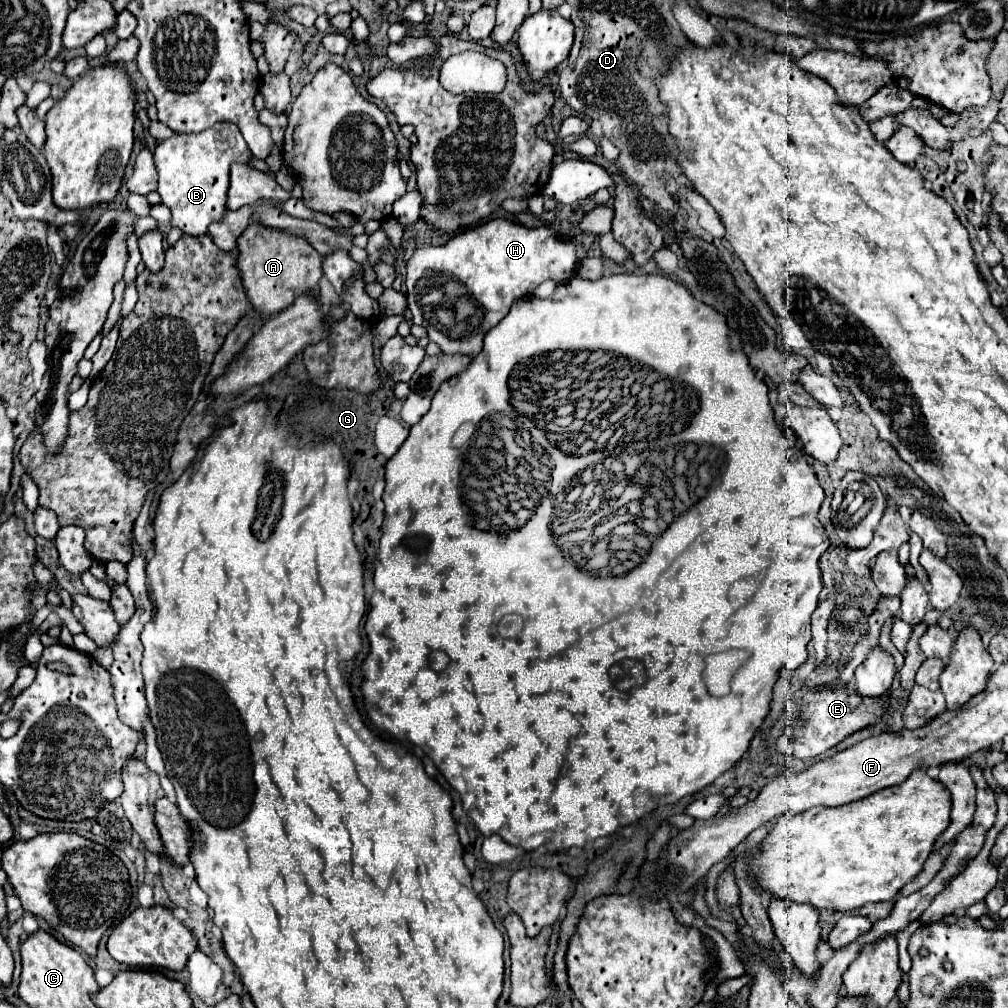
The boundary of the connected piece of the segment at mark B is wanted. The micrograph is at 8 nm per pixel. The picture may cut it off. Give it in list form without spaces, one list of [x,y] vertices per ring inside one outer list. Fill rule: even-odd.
[[[216,122],[204,132],[182,134],[162,140],[154,150],[154,162],[158,168],[158,194],[172,212],[172,226],[186,236],[202,236],[212,222],[220,220],[226,208],[226,196],[230,186],[230,164],[250,164],[252,154],[236,126],[232,122]]]

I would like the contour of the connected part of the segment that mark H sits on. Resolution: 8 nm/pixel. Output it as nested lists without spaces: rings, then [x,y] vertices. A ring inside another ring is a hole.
[[[494,218],[486,224],[470,228],[454,238],[450,238],[442,246],[418,246],[414,254],[406,262],[406,298],[408,308],[414,316],[414,324],[424,326],[428,332],[428,340],[436,342],[444,354],[466,354],[478,356],[482,350],[482,340],[486,332],[496,326],[510,310],[510,306],[522,298],[534,294],[534,290],[544,280],[564,282],[574,276],[574,268],[578,264],[576,246],[570,238],[562,238],[554,228],[526,228],[512,220]],[[446,308],[454,312],[454,320],[450,326],[442,322],[432,322],[432,310]]]

